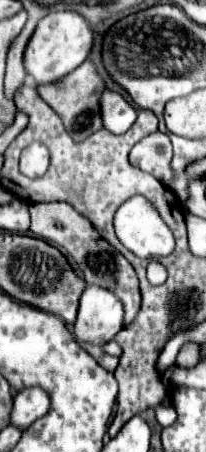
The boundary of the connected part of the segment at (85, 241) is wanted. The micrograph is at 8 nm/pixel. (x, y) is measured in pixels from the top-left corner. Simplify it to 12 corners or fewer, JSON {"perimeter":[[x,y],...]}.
{"perimeter":[[66,202],[30,203],[31,234],[139,312],[133,266]]}

